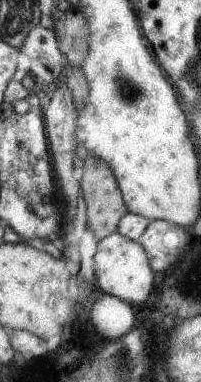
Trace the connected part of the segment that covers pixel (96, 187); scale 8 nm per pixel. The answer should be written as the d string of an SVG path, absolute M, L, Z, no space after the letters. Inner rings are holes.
M88 155L84 160L84 168L79 172L80 188L83 190L86 201L86 215L88 222L97 238L104 239L118 230L118 225L129 212L126 201L122 195L122 189L118 185L117 176L112 168L99 157Z

